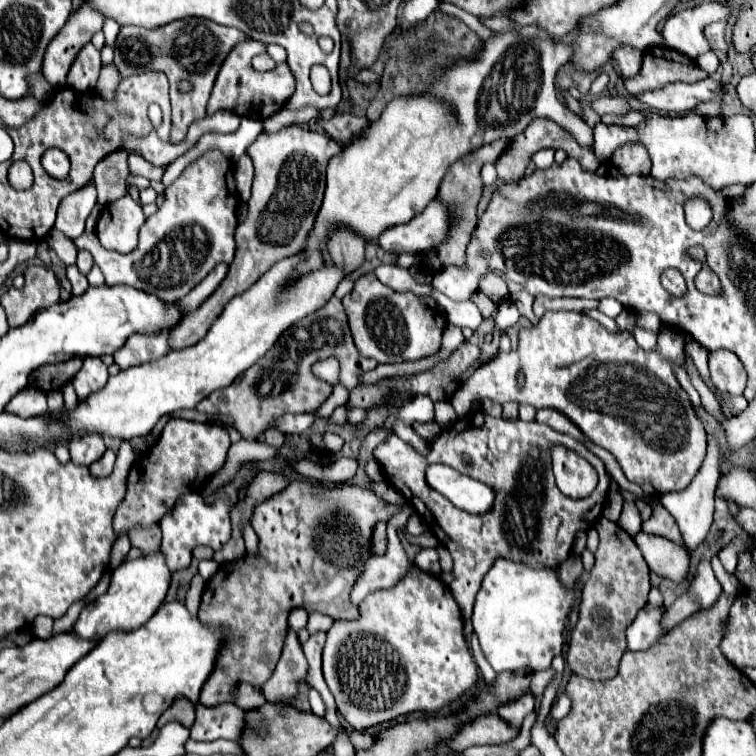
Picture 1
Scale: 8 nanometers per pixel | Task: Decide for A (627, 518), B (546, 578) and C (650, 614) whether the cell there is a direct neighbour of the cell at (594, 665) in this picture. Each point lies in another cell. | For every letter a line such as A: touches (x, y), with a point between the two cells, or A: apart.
A: touches (624, 530)
B: touches (566, 644)
C: touches (629, 625)

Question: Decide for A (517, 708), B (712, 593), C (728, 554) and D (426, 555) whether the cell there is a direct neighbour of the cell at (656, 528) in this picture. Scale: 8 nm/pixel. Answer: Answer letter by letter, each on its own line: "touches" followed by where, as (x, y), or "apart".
A: apart
B: apart
C: apart
D: apart

